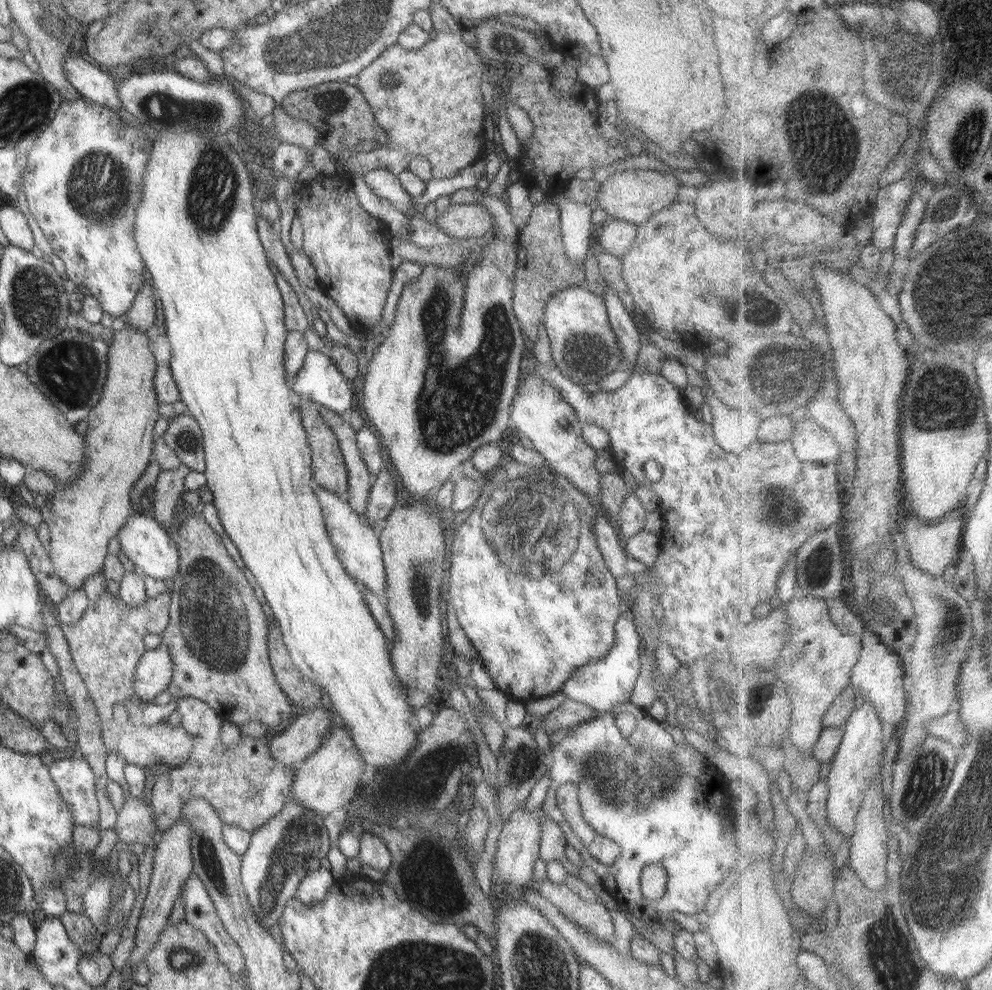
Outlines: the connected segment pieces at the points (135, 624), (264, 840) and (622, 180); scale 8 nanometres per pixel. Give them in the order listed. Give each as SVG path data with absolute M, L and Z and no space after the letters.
M168 585L163 593L154 599L145 600L140 606L129 606L124 604L121 599L114 597L112 593L105 590L98 597L96 602L89 604L82 618L74 625L62 625L65 639L70 644L71 657L77 666L77 671L83 676L88 694L92 698L94 707L97 710L103 723L112 721L112 709L114 704L120 704L126 699L134 696L133 689L135 668L137 667L140 657L146 651L143 638L146 634L160 635L169 623L169 610L171 605L171 591L173 585Z
M291 800L264 826L251 833L251 841L241 859L246 898L264 928L279 924L288 900L295 897L299 882L327 856L332 842L328 837L323 817Z
M633 165L632 168L620 172L612 172L608 180L599 187L597 207L604 209L609 218L635 224L646 222L655 212L660 212L672 202L677 202L678 190L682 184L674 176L664 176L664 174L666 173L655 170L640 170Z

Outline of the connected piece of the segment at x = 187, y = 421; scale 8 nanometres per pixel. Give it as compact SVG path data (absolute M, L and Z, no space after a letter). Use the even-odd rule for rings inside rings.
M188 413L170 418L170 426L162 436L164 443L174 450L181 464L196 472L206 470L202 438L198 422Z

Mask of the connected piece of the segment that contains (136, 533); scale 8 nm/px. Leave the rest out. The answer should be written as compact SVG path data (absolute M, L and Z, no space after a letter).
M135 513L122 525L117 534L120 551L134 563L138 570L150 578L166 581L180 572L180 552L176 540L160 526L155 518Z

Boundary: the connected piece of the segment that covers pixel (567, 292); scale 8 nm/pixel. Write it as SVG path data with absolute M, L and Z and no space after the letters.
M578 285L553 292L545 306L543 324L551 342L553 359L564 376L576 384L600 383L601 379L621 368L623 354L601 296Z

